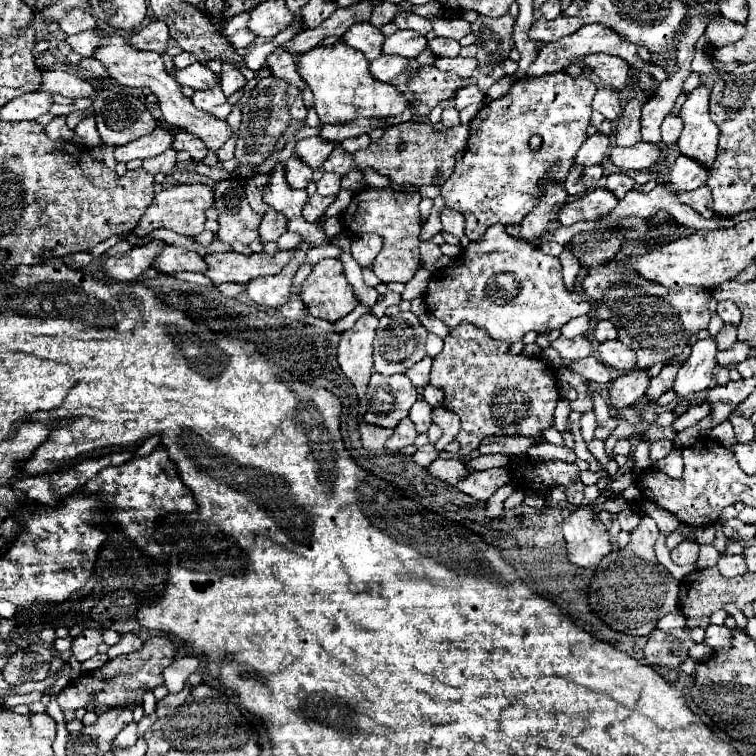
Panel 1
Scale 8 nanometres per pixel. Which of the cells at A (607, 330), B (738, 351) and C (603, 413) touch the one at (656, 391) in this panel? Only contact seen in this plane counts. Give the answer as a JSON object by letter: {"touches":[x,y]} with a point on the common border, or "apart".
{"A":"apart","B":"apart","C":"apart"}

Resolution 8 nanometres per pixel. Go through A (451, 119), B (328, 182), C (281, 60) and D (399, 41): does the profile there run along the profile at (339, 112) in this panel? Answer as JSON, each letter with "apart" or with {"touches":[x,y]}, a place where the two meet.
{"A":"apart","B":"apart","C":{"touches":[298,74]},"D":"apart"}

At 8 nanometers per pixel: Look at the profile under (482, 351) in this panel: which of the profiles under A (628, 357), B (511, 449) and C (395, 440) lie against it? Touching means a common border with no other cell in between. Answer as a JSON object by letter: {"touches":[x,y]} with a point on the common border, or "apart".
{"A":"apart","B":{"touches":[508,436]},"C":"apart"}

